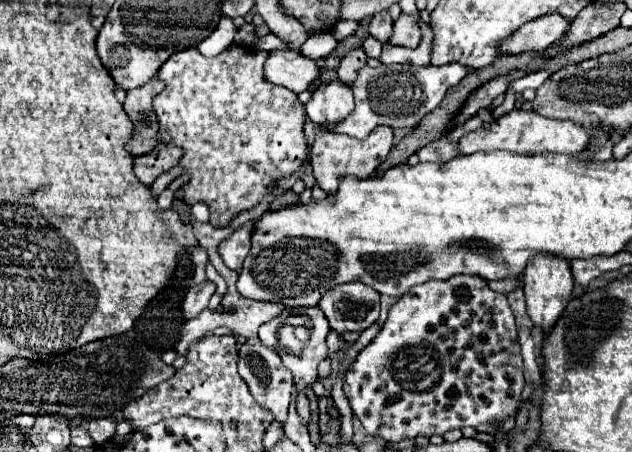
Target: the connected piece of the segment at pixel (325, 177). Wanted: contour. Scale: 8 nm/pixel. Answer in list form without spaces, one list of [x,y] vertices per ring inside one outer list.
[[[378,127],[374,129],[366,139],[354,139],[348,135],[338,133],[324,133],[316,137],[312,149],[310,149],[310,165],[314,169],[314,177],[318,185],[326,193],[334,193],[338,189],[338,181],[344,175],[352,175],[358,179],[368,179],[374,175],[374,171],[382,165],[388,151],[392,149],[392,129],[390,127]]]

